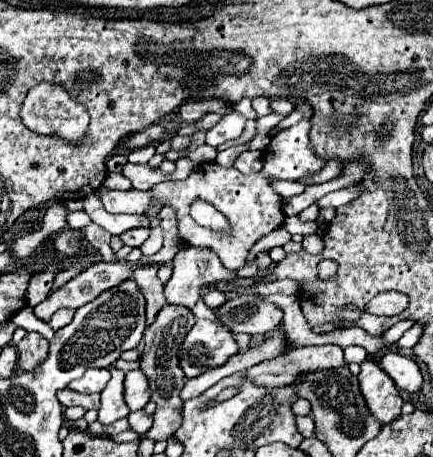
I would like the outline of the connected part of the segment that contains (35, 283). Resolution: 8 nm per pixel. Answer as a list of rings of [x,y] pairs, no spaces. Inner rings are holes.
[[[51,263],[47,267],[47,271],[37,271],[32,274],[33,277],[31,277],[31,283],[29,283],[29,289],[27,289],[27,297],[25,297],[27,299],[27,305],[37,305],[39,301],[43,301],[47,297],[49,287],[51,287],[51,281],[53,281],[53,275],[61,267],[63,267],[63,263]]]

